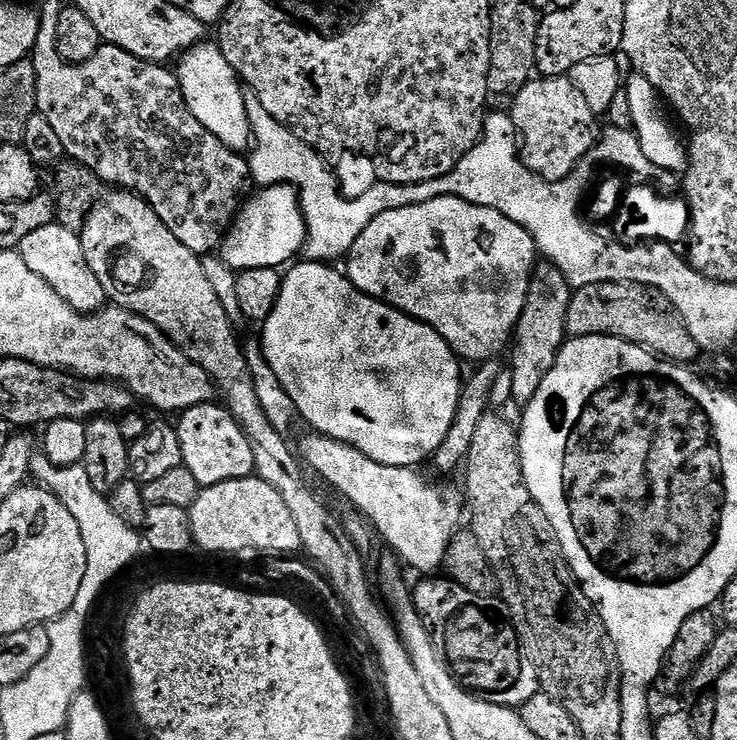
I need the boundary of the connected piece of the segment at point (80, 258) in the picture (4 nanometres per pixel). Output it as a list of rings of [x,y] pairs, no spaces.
[[[59,222],[47,224],[42,226],[42,230],[34,230],[34,234],[22,238],[18,251],[26,266],[30,266],[30,270],[34,270],[34,274],[45,280],[58,294],[58,298],[62,298],[74,310],[90,313],[105,307],[102,282],[94,278],[94,270],[90,270],[79,235],[73,229],[63,228]]]

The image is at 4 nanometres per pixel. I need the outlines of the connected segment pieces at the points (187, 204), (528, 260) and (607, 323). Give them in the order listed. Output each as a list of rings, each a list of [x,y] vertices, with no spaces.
[[[48,4],[38,12],[40,29],[30,53],[34,74],[38,74],[37,113],[50,122],[65,153],[75,163],[88,168],[105,185],[142,197],[182,246],[197,254],[215,253],[220,241],[228,235],[232,221],[239,217],[249,191],[249,161],[214,138],[214,134],[190,114],[171,67],[152,64],[112,44],[100,47],[90,62],[68,64],[56,49],[57,11],[57,5]]]
[[[439,196],[434,198],[431,204],[402,206],[399,212],[378,214],[378,218],[374,222],[370,222],[370,226],[366,230],[362,230],[358,242],[354,242],[351,252],[346,257],[346,263],[348,263],[346,275],[358,291],[367,292],[375,300],[383,300],[391,304],[392,307],[399,308],[407,316],[415,316],[424,324],[430,325],[440,334],[442,339],[448,342],[457,357],[463,358],[465,361],[468,359],[472,360],[471,362],[483,362],[489,358],[499,357],[501,355],[499,352],[503,348],[505,351],[506,342],[513,339],[514,325],[518,322],[520,310],[526,302],[530,270],[535,268],[538,263],[538,249],[536,243],[528,235],[528,231],[520,228],[518,222],[505,220],[502,214],[489,212],[486,206],[465,204],[464,200],[457,196]]]
[[[598,282],[582,286],[572,293],[570,310],[566,310],[566,333],[572,338],[587,336],[613,336],[639,348],[645,348],[653,356],[685,366],[691,365],[702,349],[690,338],[684,321],[676,315],[672,301],[654,288],[644,284],[622,282]]]

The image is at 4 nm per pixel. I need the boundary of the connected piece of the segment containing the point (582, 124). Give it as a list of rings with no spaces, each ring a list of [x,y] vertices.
[[[567,76],[530,79],[514,98],[510,107],[510,115],[516,127],[521,160],[535,176],[541,176],[549,184],[557,184],[560,180],[568,179],[568,175],[576,169],[583,156],[596,146],[598,114],[590,110],[586,98],[582,98],[582,90],[578,90],[578,86],[574,86],[574,82]]]

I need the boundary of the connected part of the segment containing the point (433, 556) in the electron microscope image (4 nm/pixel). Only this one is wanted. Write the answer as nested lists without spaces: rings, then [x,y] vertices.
[[[309,431],[307,435],[301,438],[300,448],[298,444],[299,459],[334,491],[341,492],[405,565],[408,563],[414,571],[424,572],[420,574],[439,573],[436,571],[444,568],[450,542],[462,528],[461,497],[459,500],[456,496],[447,496],[438,485],[423,480],[419,471],[379,464],[362,454],[362,450],[318,432]]]

